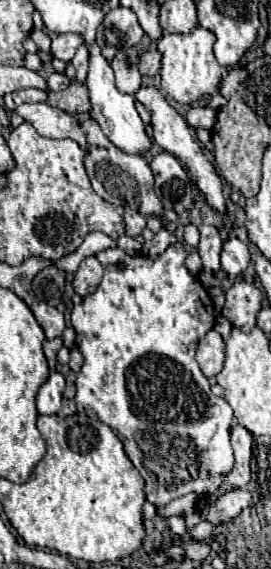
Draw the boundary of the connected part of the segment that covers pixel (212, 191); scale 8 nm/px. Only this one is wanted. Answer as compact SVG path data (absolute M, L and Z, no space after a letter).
M141 85L141 89L135 93L135 99L139 103L143 103L145 109L151 115L151 127L153 127L153 139L155 139L155 143L159 147L163 147L165 151L173 153L175 157L179 157L187 165L187 169L191 171L191 175L195 177L195 183L197 183L199 191L205 195L207 203L213 209L225 213L227 211L227 205L225 205L225 197L223 197L223 179L217 175L217 171L215 171L213 163L209 161L209 157L201 151L201 145L195 139L195 135L191 133L191 129L185 123L185 119L177 113L177 109L173 109L169 105L169 101L163 97L163 93L157 87L153 87L153 85Z

